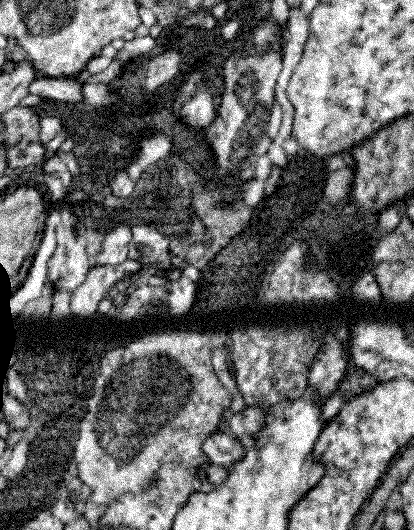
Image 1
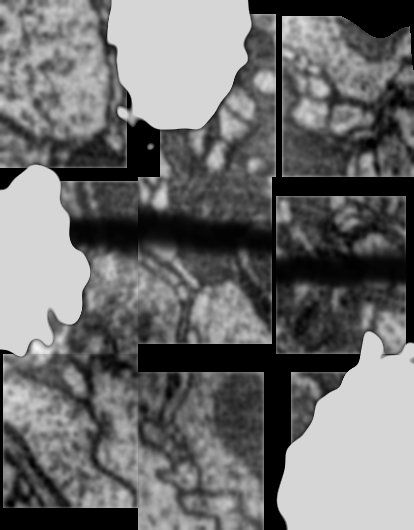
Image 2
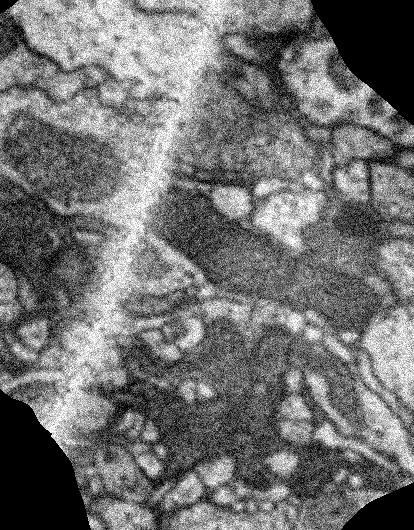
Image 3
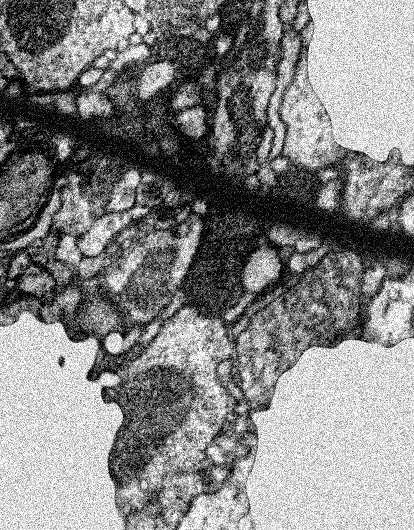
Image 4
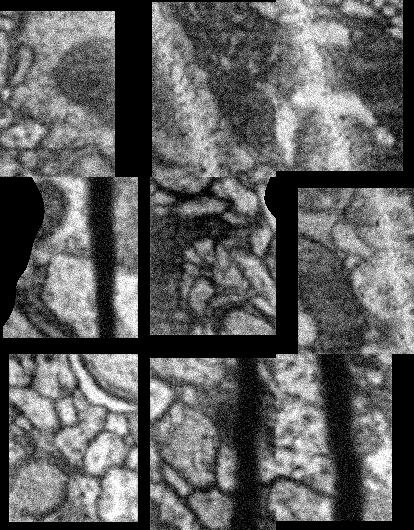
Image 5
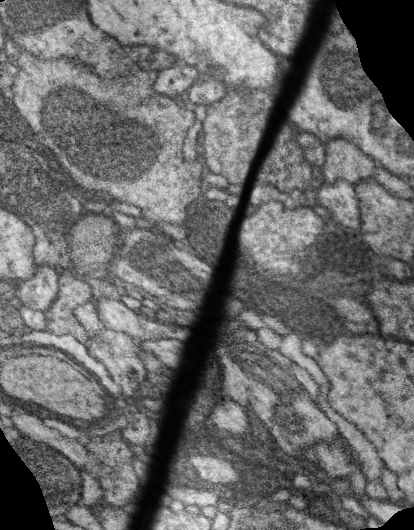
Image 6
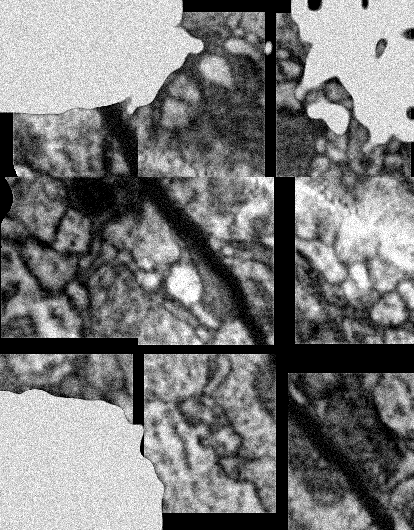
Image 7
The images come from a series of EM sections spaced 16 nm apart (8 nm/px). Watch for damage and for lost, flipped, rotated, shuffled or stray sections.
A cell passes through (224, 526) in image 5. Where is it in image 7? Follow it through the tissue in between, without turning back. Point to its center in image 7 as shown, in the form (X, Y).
(54, 273)

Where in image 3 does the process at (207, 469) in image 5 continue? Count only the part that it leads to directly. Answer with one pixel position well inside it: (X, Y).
(397, 193)

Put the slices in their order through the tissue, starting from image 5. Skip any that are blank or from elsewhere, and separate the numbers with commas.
5, 6, 1, 4, 7, 3, 2

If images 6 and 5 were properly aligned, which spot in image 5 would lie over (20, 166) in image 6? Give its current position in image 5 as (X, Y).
(234, 53)

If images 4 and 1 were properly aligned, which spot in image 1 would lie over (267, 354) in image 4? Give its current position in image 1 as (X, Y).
(261, 342)

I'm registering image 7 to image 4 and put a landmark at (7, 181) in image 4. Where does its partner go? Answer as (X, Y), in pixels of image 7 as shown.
(403, 202)

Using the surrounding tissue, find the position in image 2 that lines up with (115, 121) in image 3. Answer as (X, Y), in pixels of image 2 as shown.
(197, 446)

